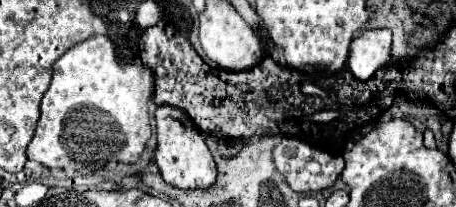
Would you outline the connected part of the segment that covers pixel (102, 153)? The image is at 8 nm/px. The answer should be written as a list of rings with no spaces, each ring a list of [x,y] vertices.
[[[93,35],[91,39],[77,43],[53,65],[53,79],[43,95],[41,117],[35,135],[27,145],[27,157],[49,169],[103,169],[113,163],[135,163],[151,137],[149,101],[153,97],[153,85],[153,71],[143,63],[123,65],[117,59],[115,43],[107,35]]]

